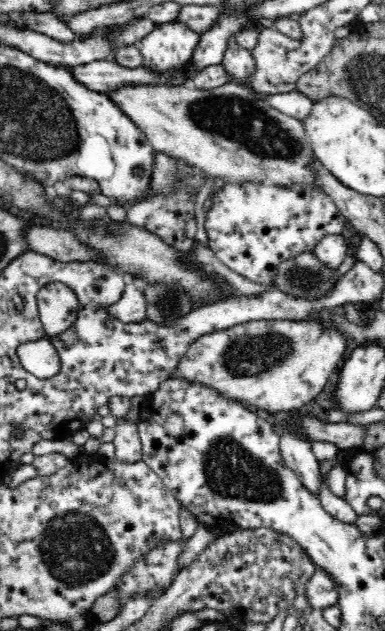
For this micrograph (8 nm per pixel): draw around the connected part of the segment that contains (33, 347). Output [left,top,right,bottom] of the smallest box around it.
[17,336,61,379]

